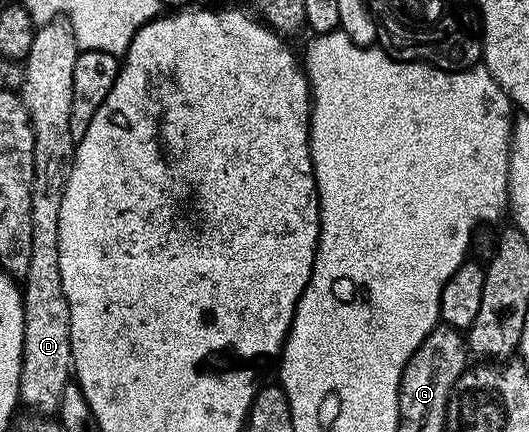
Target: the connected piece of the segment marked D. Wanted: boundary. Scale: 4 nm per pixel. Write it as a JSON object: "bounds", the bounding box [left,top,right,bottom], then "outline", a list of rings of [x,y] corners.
{"bounds":[19,20,79,413],"outline":[[[48,20],[38,27],[31,54],[23,62],[25,77],[19,91],[33,127],[33,189],[31,190],[31,266],[23,281],[23,354],[19,400],[26,409],[56,413],[59,398],[71,382],[71,310],[59,274],[59,206],[71,174],[75,142],[71,138],[71,86],[79,49],[71,22]]]}

